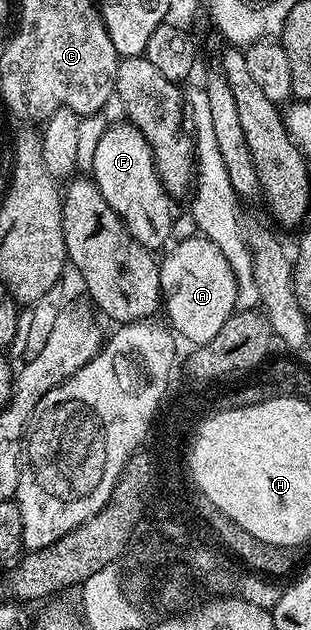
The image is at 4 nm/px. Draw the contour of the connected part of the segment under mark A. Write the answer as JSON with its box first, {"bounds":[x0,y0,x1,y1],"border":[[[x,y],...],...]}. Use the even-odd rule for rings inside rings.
{"bounds":[159,237,237,345],"border":[[[202,237],[176,242],[163,257],[159,263],[159,290],[170,326],[180,336],[183,334],[191,345],[212,341],[221,333],[221,325],[225,325],[237,310],[237,281],[233,281],[229,261],[225,261],[221,249],[217,249],[213,241]]]}

